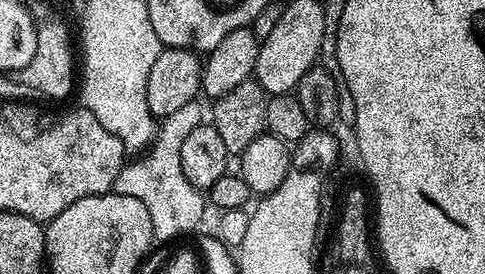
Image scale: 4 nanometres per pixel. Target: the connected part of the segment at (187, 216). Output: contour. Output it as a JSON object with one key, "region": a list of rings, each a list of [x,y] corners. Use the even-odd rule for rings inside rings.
{"region":[[[198,100],[190,101],[184,107],[178,108],[177,111],[172,112],[170,116],[164,118],[159,123],[156,137],[153,138],[151,146],[141,156],[135,157],[138,159],[134,161],[131,159],[128,163],[125,163],[112,189],[118,195],[133,196],[144,202],[152,218],[155,239],[160,242],[161,240],[176,238],[194,229],[204,216],[204,202],[206,206],[205,197],[201,191],[197,190],[196,186],[186,180],[185,172],[182,171],[181,166],[181,148],[183,141],[190,136],[190,132],[194,132],[204,122],[201,104],[203,103]]]}

